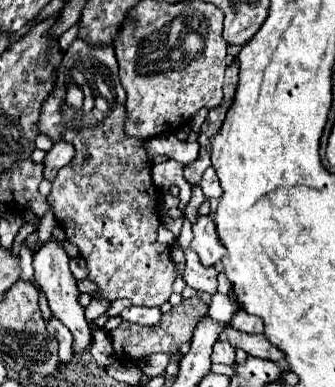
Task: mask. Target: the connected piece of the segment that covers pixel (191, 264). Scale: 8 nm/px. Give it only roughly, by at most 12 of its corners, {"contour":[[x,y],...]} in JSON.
{"contour":[[183,250],[187,286],[215,294],[217,270],[203,266],[193,250]]}

